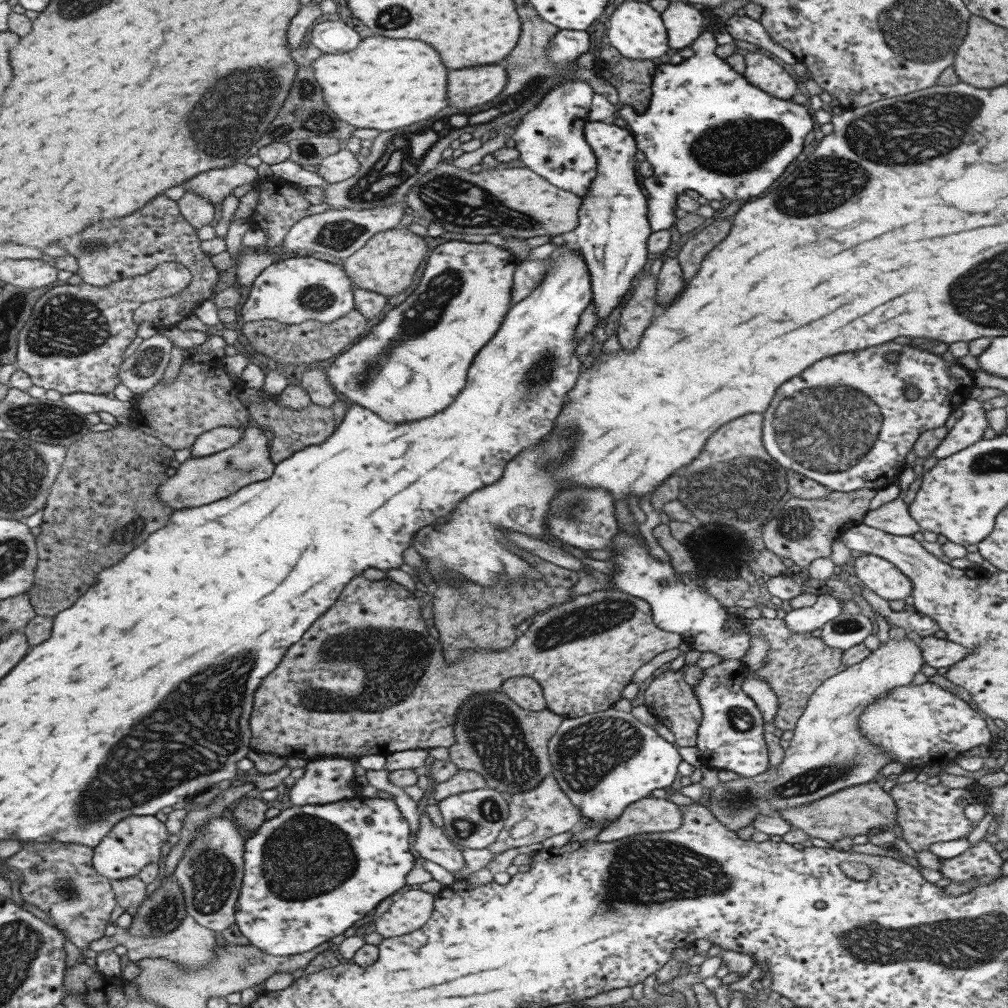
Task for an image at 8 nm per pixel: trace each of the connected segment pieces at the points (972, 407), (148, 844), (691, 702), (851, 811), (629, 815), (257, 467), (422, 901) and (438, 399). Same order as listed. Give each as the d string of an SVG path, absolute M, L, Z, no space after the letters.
M968 396L958 409L962 410L962 416L951 426L947 435L938 442L930 456L944 459L958 450L982 439L984 430L989 427L981 404L975 401L975 397Z
M135 815L121 819L121 822L118 822L109 832L109 836L94 848L96 869L109 880L121 880L137 876L146 864L156 864L159 849L169 837L163 823L155 815Z
M681 668L677 671L665 671L655 677L644 690L644 700L644 705L651 708L657 722L671 731L676 747L694 746L701 711L692 688L682 679Z
M872 781L827 794L807 805L779 809L776 814L791 828L802 830L810 838L818 838L831 846L841 837L867 835L871 828L889 828L896 824L893 800Z
M645 797L629 804L621 816L603 827L595 842L613 842L629 836L673 832L681 826L679 806L666 799Z
M249 424L243 430L241 440L237 444L209 456L189 457L179 463L179 467L173 470L173 474L157 489L157 498L161 499L162 504L173 511L203 506L233 494L242 486L267 480L274 469L268 453L269 434L255 424Z
M414 887L402 890L399 900L394 900L379 918L373 921L374 931L382 938L400 937L420 929L433 912L433 895Z
M447 240L441 244L431 247L431 252L427 256L425 268L421 274L421 279L417 287L399 306L395 306L389 312L383 314L383 318L375 324L367 334L363 336L358 342L350 345L347 352L339 354L326 370L326 377L331 383L333 390L337 394L341 394L345 400L348 400L351 405L356 404L370 410L373 414L379 416L385 422L411 422L411 420L421 420L427 416L433 416L437 412L441 412L443 408L447 408L453 402L453 399L460 393L464 387L467 371L469 365L473 361L475 354L479 349L496 333L497 328L501 326L505 313L509 312L511 308L511 285L512 276L515 265L519 262L518 258L510 251L504 248L497 248L494 244L485 243L471 243L458 240Z

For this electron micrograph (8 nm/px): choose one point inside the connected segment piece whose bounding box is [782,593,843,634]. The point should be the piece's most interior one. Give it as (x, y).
(825, 607)

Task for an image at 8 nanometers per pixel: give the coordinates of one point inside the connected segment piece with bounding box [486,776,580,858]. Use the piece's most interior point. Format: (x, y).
(533, 816)

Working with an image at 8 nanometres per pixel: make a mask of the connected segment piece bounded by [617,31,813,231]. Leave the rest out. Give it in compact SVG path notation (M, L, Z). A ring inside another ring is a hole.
M713 31L702 32L691 44L690 48L693 51L693 55L689 58L683 59L680 63L672 65L671 63L661 63L655 67L651 84L651 95L646 106L646 109L641 112L635 112L629 105L623 105L617 111L617 116L626 121L628 130L634 138L636 143L636 149L639 152L643 152L645 160L651 164L653 173L650 177L645 177L642 181L642 187L644 192L647 192L647 220L648 225L652 231L658 230L672 230L673 224L679 216L679 210L676 206L676 198L678 194L683 194L685 190L694 190L703 196L703 198L710 200L721 200L721 198L727 198L727 200L747 200L751 196L757 196L761 194L765 188L771 186L771 182L775 178L779 178L783 174L783 170L795 160L795 156L803 150L803 138L805 134L813 128L813 116L811 110L806 105L800 105L793 103L790 99L780 99L767 95L765 92L751 86L749 82L745 80L742 74L735 73L733 69L722 58L717 58L714 53L715 39L713 39Z

